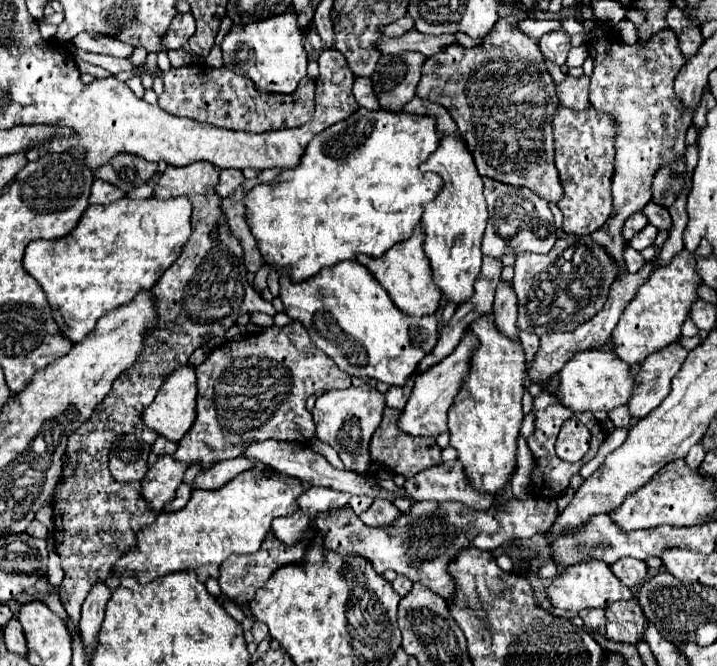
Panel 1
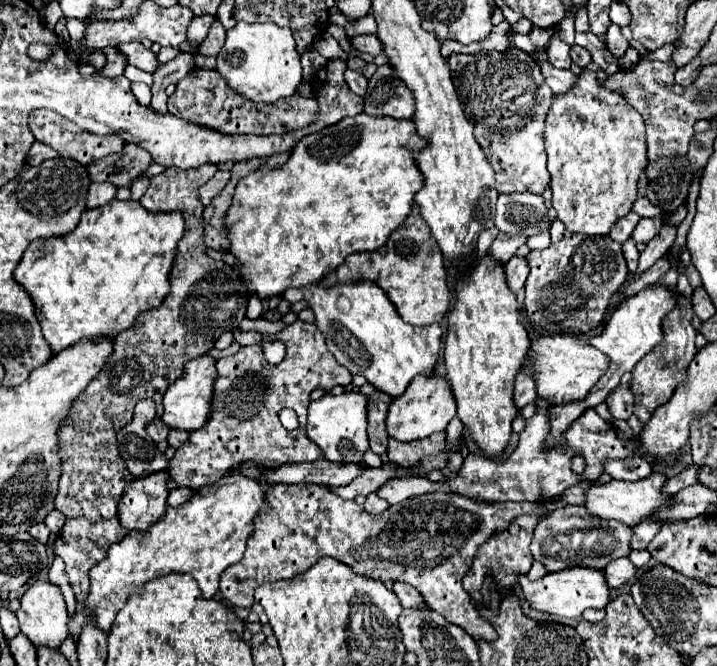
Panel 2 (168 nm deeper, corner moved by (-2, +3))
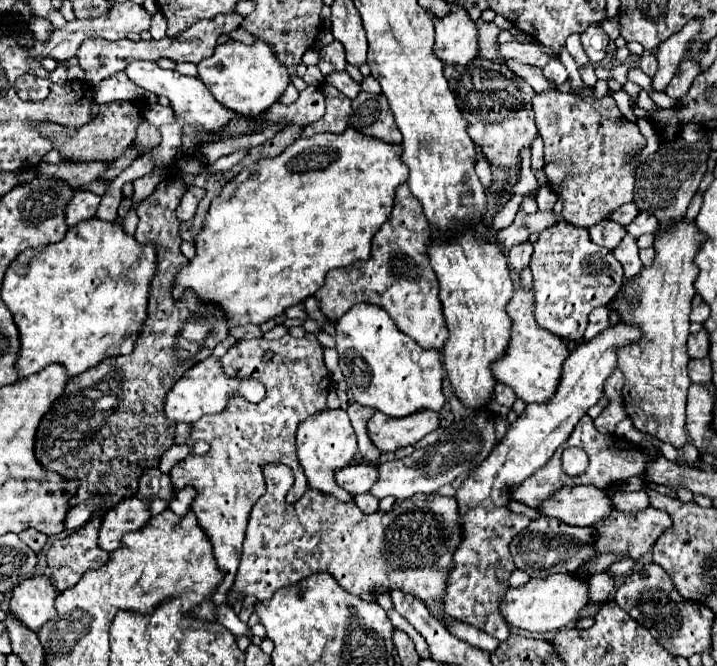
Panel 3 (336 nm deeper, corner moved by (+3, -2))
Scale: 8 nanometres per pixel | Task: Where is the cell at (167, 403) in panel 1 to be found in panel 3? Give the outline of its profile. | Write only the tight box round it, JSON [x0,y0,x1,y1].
[164,355,264,423]

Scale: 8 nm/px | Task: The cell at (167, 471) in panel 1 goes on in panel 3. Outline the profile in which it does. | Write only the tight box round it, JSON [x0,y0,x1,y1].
[98,501,150,551]

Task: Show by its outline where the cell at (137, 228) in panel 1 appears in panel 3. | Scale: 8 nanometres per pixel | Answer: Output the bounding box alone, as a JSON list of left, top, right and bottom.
[2,219,158,379]

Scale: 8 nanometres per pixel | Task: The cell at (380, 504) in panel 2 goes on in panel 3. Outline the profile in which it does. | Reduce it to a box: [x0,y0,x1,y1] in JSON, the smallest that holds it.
[354,493,378,513]

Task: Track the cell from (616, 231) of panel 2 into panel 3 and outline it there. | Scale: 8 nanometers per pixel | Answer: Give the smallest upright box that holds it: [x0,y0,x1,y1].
[590,219,626,249]

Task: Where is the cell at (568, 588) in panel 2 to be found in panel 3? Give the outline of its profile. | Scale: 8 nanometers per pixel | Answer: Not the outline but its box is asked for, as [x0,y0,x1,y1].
[502,575,590,633]

